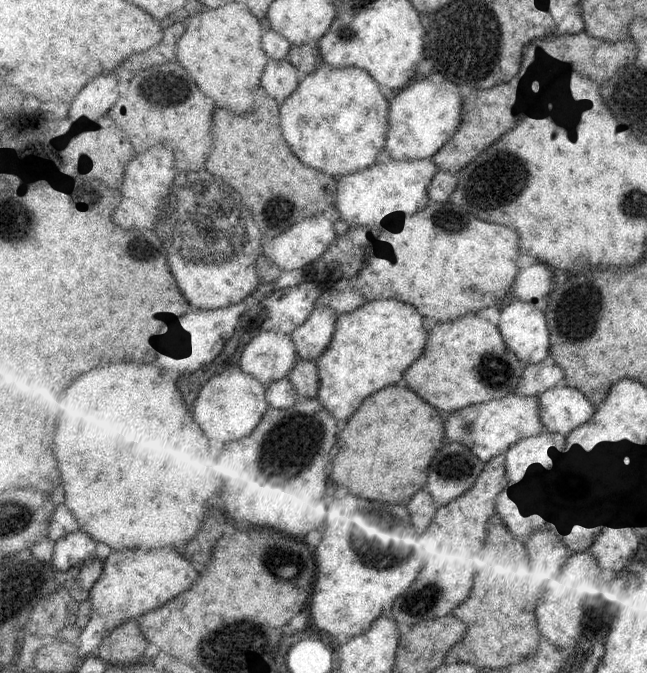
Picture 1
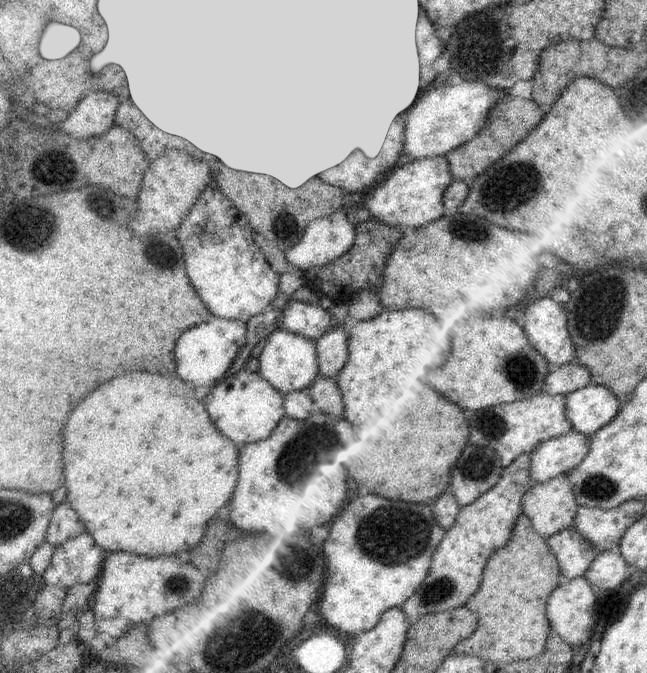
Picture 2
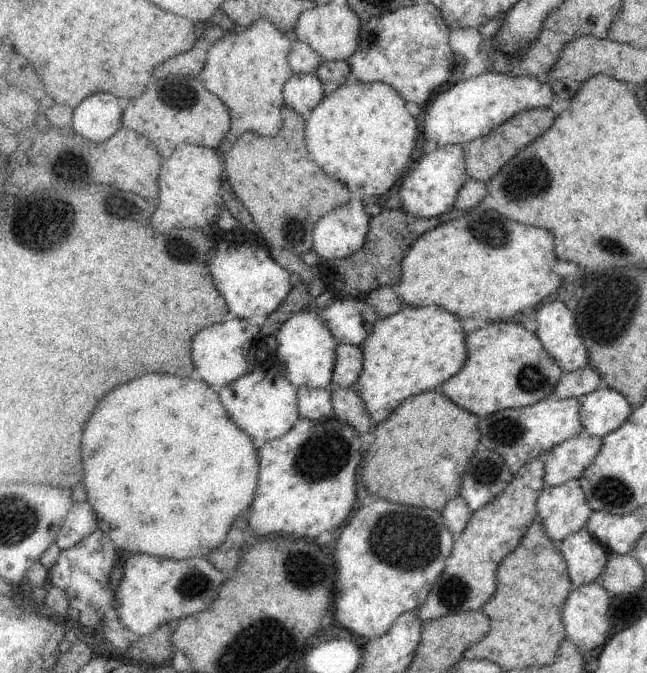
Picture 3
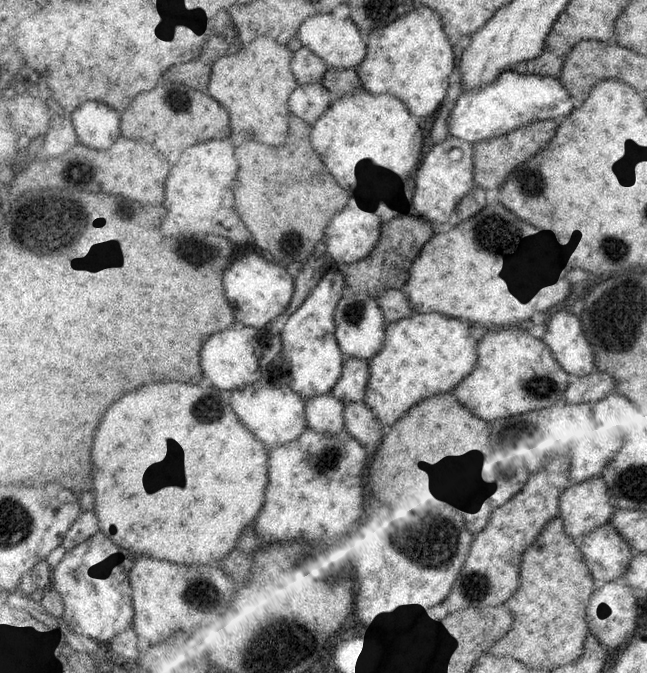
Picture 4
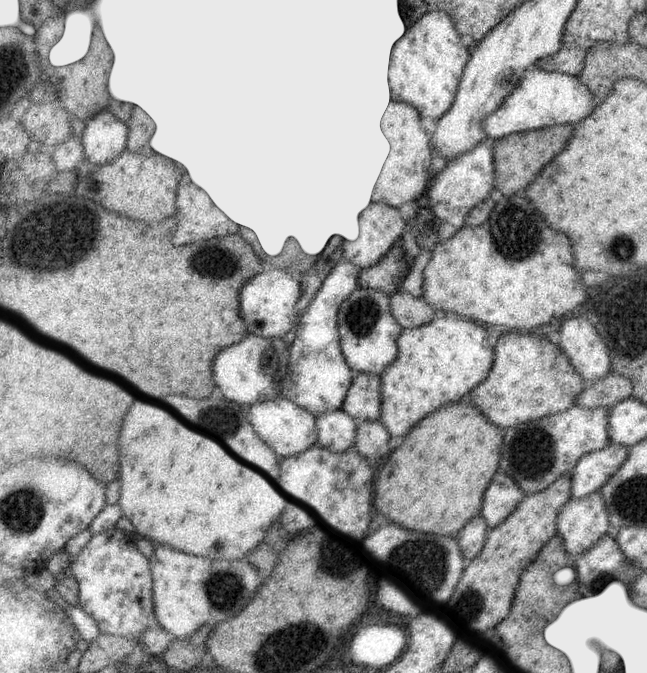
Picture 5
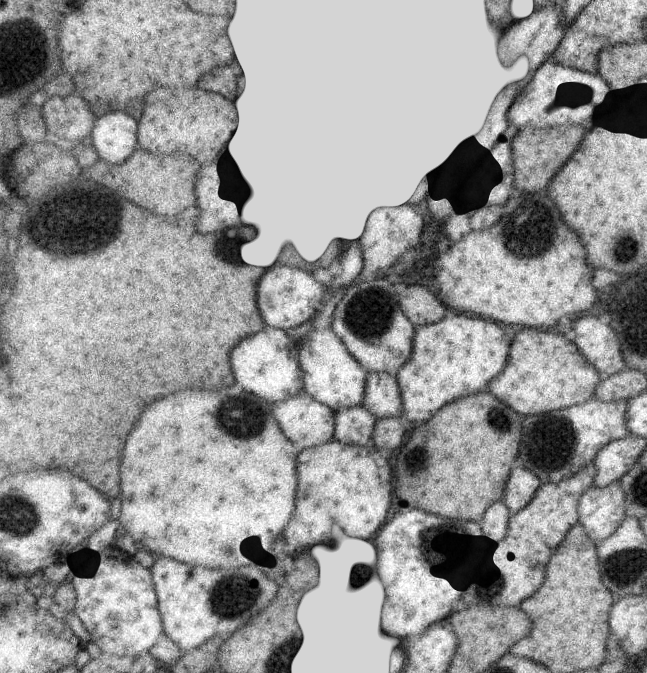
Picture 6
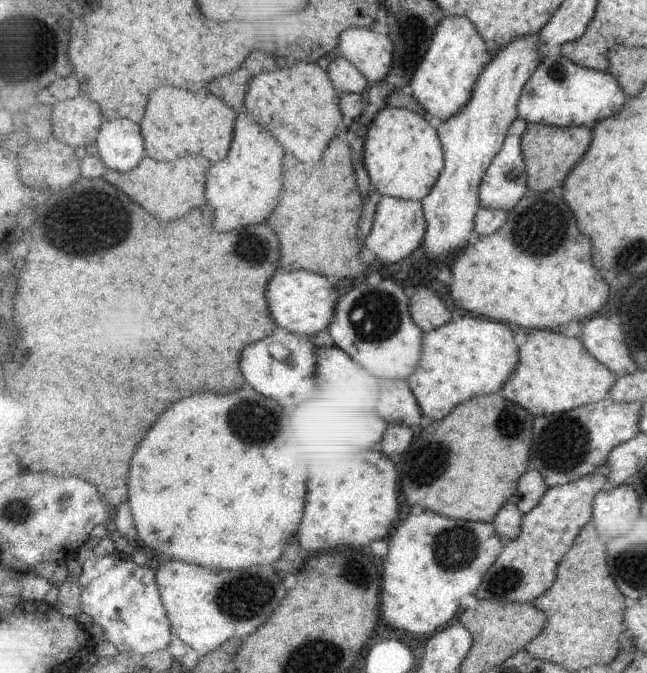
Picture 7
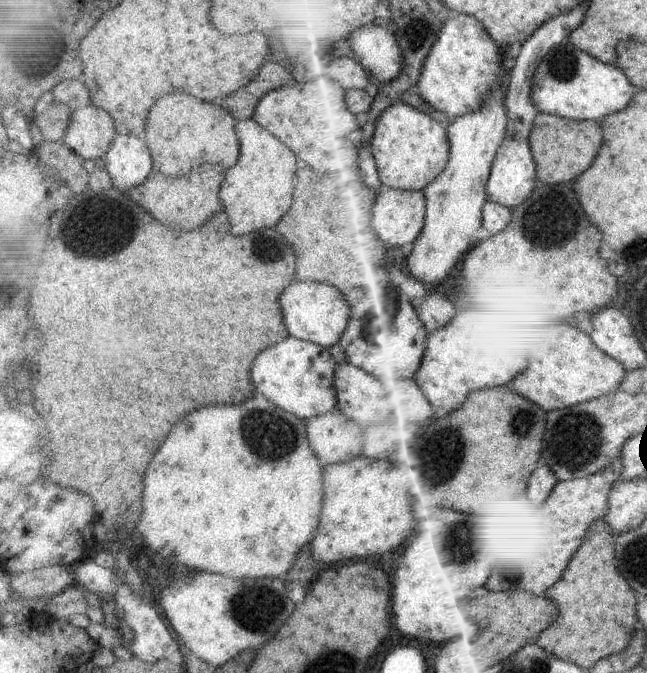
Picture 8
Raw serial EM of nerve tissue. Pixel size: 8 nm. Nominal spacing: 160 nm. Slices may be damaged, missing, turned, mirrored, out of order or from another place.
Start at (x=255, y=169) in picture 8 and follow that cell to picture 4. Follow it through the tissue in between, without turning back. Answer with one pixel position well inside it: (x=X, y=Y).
(x=202, y=187)

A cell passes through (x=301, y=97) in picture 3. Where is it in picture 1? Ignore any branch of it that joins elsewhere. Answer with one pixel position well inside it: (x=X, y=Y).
(x=281, y=78)

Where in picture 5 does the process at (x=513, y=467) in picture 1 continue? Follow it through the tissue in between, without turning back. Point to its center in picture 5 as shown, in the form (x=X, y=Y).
(x=593, y=472)

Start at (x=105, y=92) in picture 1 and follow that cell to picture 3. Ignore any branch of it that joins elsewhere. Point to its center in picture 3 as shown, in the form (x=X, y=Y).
(x=99, y=118)

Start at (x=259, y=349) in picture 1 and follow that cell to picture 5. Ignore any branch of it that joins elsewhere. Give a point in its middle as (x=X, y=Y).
(x=320, y=380)

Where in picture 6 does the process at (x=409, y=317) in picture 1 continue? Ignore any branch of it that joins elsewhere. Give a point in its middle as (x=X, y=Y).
(x=460, y=356)

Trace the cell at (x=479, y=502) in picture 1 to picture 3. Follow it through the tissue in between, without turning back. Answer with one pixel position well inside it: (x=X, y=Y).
(x=496, y=530)

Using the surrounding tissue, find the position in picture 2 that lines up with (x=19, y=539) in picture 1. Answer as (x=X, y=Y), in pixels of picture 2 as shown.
(x=9, y=539)

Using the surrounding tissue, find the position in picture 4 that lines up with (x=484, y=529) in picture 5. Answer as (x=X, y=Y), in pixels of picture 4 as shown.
(x=502, y=508)

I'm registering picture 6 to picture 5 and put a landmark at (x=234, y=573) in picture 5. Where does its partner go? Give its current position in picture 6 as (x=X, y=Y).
(x=229, y=580)

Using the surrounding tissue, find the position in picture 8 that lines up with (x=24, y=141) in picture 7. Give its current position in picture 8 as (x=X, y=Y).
(x=26, y=148)

